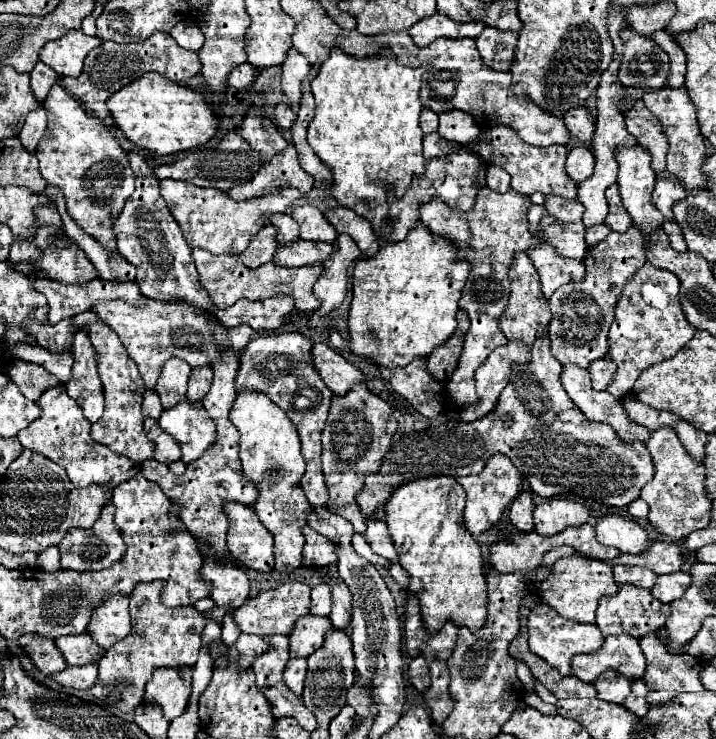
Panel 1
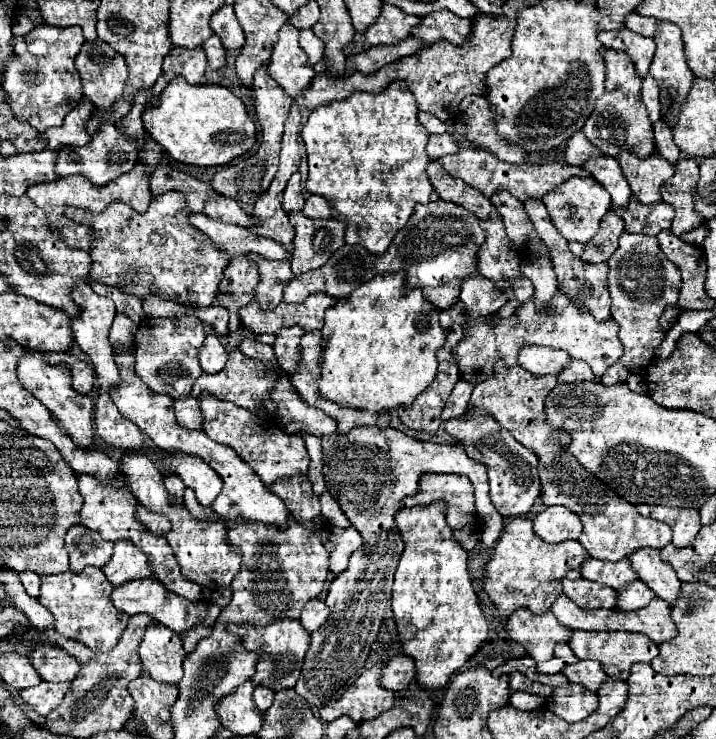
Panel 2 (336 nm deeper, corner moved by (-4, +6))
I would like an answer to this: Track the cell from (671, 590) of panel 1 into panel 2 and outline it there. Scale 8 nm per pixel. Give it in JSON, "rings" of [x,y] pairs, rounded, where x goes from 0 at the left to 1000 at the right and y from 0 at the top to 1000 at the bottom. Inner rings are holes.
{"rings":[[[890,783],[887,789],[881,789],[881,792],[873,794],[870,800],[865,800],[865,816],[862,816],[862,824],[884,827],[884,824],[892,824],[892,821],[904,819],[912,808],[915,808],[915,802],[912,802],[898,786]]]}

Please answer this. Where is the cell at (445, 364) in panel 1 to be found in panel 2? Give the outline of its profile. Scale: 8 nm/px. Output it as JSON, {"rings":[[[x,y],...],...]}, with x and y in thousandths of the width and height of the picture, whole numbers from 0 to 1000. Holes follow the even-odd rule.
{"rings":[[[635,437],[635,440],[630,440],[630,442],[624,445],[624,461],[622,461],[619,472],[613,472],[613,502],[610,502],[605,518],[596,524],[596,529],[591,529],[588,535],[582,535],[582,540],[580,540],[574,548],[554,553],[557,567],[560,567],[568,578],[582,581],[582,583],[596,583],[596,586],[602,586],[602,589],[613,581],[613,575],[616,575],[616,553],[619,553],[619,548],[624,545],[624,540],[627,540],[635,518],[638,518],[641,510],[644,510],[644,507],[641,507],[641,494],[635,491],[635,483],[633,483],[633,470],[635,470],[647,456],[649,456],[649,442],[647,442],[644,437]]]}

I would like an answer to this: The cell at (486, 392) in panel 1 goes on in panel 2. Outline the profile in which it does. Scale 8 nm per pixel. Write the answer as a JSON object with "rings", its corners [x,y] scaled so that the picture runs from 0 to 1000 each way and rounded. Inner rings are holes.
{"rings":[[[694,486],[691,505],[666,518],[658,535],[658,545],[649,562],[675,553],[683,559],[700,578],[705,578],[730,605],[747,610],[753,618],[753,648],[756,648],[756,678],[761,683],[789,683],[803,691],[814,705],[811,737],[831,756],[865,759],[892,740],[929,740],[937,732],[937,713],[932,708],[915,705],[909,700],[895,700],[887,683],[876,681],[856,664],[848,664],[837,648],[828,648],[800,618],[784,616],[784,605],[795,599],[795,589],[775,583],[761,572],[758,545],[764,532],[778,521],[772,507],[742,507],[728,494],[708,497],[703,486]]]}

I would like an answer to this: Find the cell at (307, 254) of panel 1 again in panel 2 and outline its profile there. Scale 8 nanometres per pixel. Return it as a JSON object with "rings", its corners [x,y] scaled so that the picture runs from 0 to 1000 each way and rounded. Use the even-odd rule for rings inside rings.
{"rings":[[[284,288],[267,291],[267,304],[272,304],[286,318],[292,318],[300,326],[300,332],[306,332],[306,337],[317,340],[323,348],[337,345],[337,342],[359,342],[367,350],[378,350],[378,353],[404,350],[401,334],[395,329],[387,329],[367,318],[356,318],[353,313],[342,307],[297,299],[297,296],[289,296],[289,291]]]}

